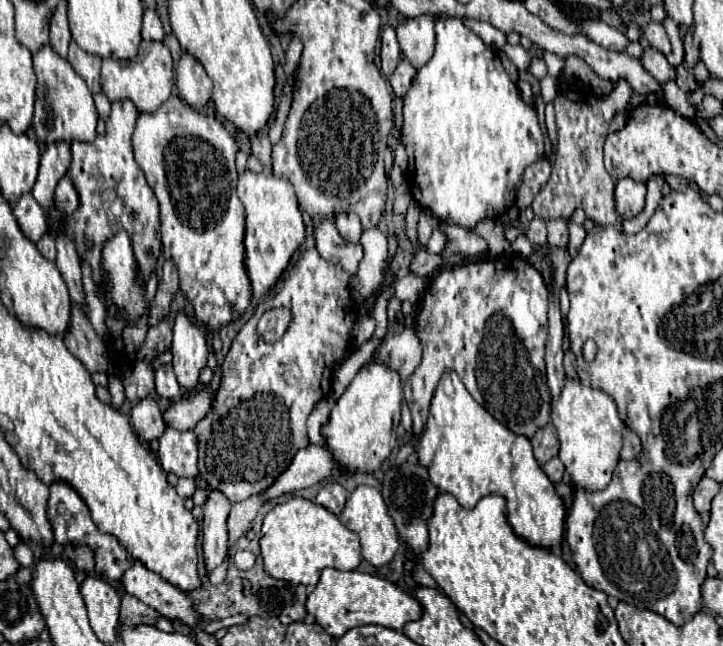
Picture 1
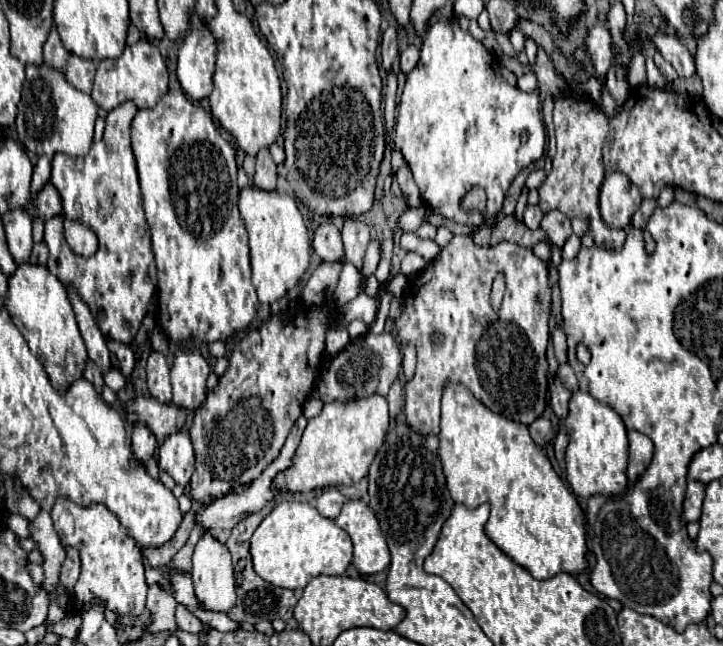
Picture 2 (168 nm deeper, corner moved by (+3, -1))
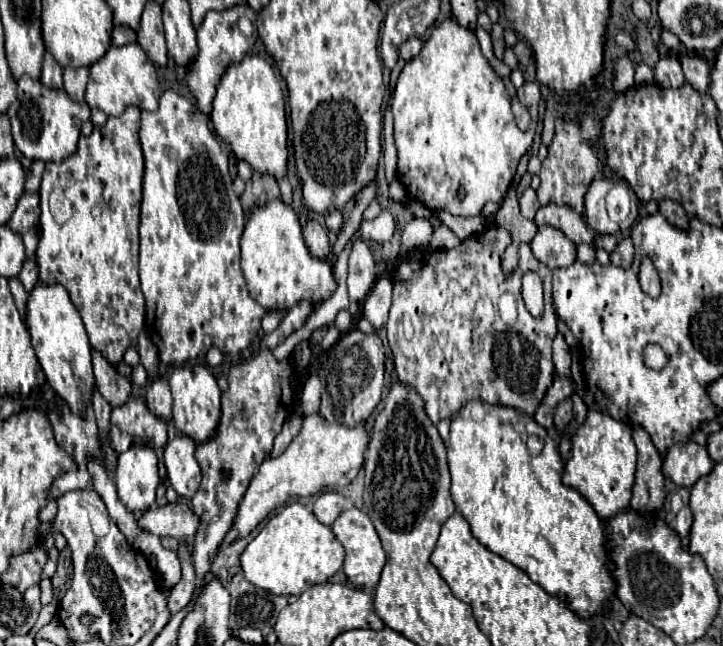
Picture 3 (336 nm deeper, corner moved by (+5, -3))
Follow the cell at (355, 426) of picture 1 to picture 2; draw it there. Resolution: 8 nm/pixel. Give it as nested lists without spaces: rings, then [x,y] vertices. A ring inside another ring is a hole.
[[[372,395],[358,401],[348,401],[348,403],[336,401],[336,403],[324,405],[320,415],[308,419],[300,445],[294,453],[294,461],[288,469],[284,469],[282,473],[278,473],[278,477],[274,477],[274,489],[288,491],[288,493],[304,493],[304,491],[312,491],[312,489],[328,487],[328,485],[348,487],[348,485],[358,483],[362,477],[368,475],[368,467],[384,443],[386,429],[388,429],[388,403],[382,395]]]

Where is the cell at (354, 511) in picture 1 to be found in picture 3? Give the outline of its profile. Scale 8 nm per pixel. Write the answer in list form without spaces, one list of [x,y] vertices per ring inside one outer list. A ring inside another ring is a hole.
[[[356,507],[346,509],[340,513],[340,517],[334,521],[332,531],[336,535],[336,539],[344,545],[346,549],[346,559],[344,559],[344,573],[346,577],[354,583],[354,585],[362,585],[362,587],[376,587],[382,567],[386,563],[386,555],[382,549],[382,543],[376,535],[376,529],[372,525],[372,521],[368,519],[368,515]]]

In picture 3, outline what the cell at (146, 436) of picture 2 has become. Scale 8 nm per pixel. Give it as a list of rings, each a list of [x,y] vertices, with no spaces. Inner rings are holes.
[[[134,445],[118,455],[116,489],[128,511],[146,511],[156,497],[158,459],[152,447]]]

